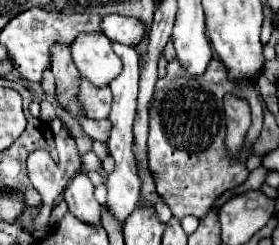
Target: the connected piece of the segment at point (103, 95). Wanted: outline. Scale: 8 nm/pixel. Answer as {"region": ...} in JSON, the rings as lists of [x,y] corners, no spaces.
{"region":[[[81,78],[79,102],[81,102],[87,118],[93,118],[93,120],[107,118],[109,110],[111,110],[111,90],[109,88],[97,90],[97,88],[89,86],[89,82],[85,82],[85,78]]]}

